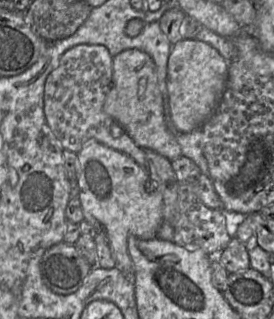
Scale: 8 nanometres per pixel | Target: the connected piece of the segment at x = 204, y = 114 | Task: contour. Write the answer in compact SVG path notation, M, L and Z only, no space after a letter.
M183 38L172 45L167 64L167 94L172 122L177 131L188 133L201 127L215 113L228 77L229 62L210 44Z

